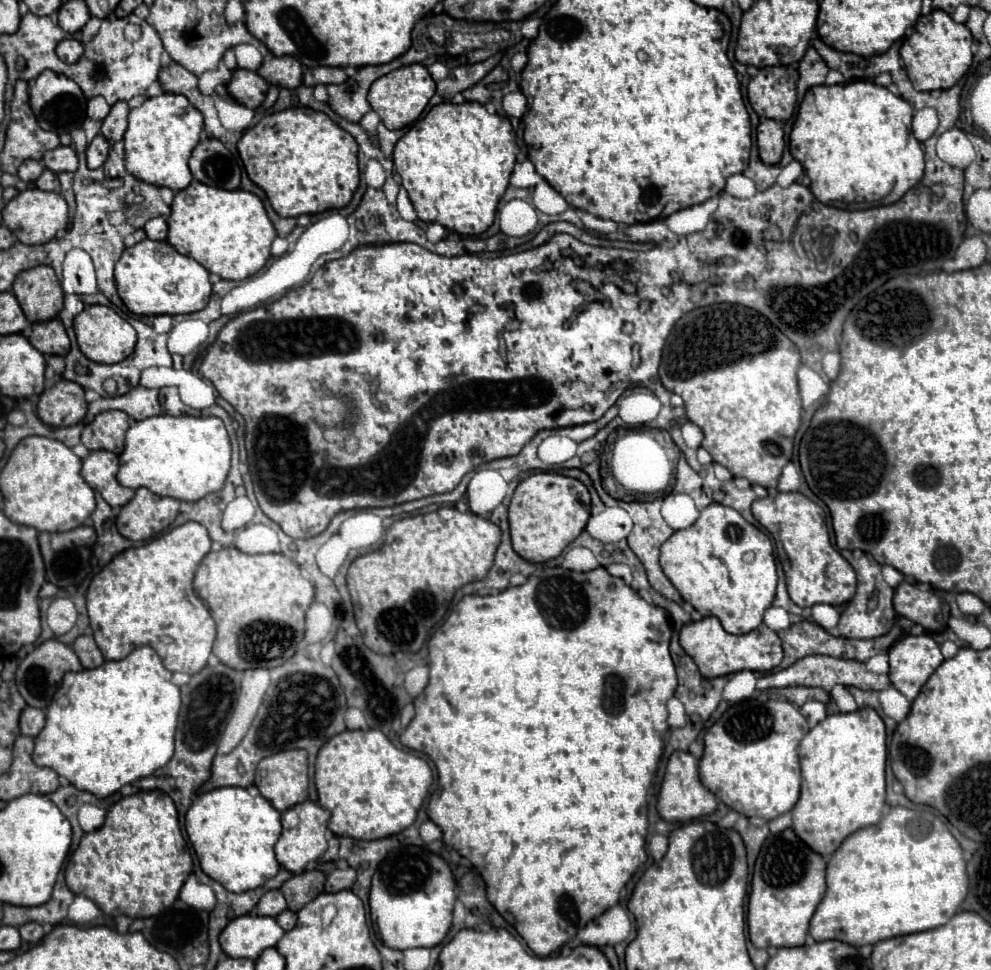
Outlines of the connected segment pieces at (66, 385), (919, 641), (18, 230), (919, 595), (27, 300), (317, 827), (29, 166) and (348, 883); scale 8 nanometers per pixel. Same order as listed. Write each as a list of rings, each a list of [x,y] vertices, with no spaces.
[[[60,380],[50,390],[44,390],[38,402],[38,416],[50,426],[78,424],[86,416],[86,410],[84,388],[70,380]]]
[[[930,634],[904,636],[890,648],[888,656],[890,682],[910,702],[920,694],[920,688],[944,660],[938,644]]]
[[[30,188],[12,198],[2,210],[4,226],[24,244],[46,244],[60,230],[68,226],[68,204],[58,192],[44,192],[38,188]]]
[[[902,582],[894,590],[894,608],[898,616],[904,616],[920,626],[924,626],[928,632],[942,632],[946,628],[944,620],[938,620],[936,614],[942,612],[948,616],[948,608],[942,598],[938,598],[934,592],[920,590],[918,586],[910,582]]]
[[[50,266],[20,272],[14,280],[14,294],[30,322],[52,320],[64,306],[62,286]]]
[[[302,802],[282,813],[282,836],[276,842],[276,858],[282,864],[282,868],[298,874],[305,870],[309,863],[316,862],[328,848],[327,824],[330,820],[330,812],[324,810],[318,802]]]
[[[26,160],[26,162],[18,168],[18,176],[20,176],[24,182],[36,182],[42,172],[44,172],[44,164],[38,162],[38,160]]]
[[[354,868],[334,870],[334,872],[328,876],[324,890],[326,890],[326,892],[340,892],[340,890],[352,888],[354,880],[356,880],[356,870],[354,870]]]

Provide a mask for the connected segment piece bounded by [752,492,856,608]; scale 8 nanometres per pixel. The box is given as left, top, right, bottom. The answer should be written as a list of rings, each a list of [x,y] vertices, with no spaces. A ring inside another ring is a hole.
[[[780,492],[774,496],[758,498],[752,504],[754,518],[770,532],[773,541],[776,542],[778,560],[782,562],[786,574],[788,594],[802,608],[814,604],[840,606],[856,594],[854,568],[831,544],[828,528],[820,512],[822,508],[800,492],[788,492],[788,494]]]

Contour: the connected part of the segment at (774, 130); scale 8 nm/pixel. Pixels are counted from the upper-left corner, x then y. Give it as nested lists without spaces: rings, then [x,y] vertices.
[[[762,120],[756,130],[756,142],[764,164],[778,164],[784,152],[784,130],[776,120]]]

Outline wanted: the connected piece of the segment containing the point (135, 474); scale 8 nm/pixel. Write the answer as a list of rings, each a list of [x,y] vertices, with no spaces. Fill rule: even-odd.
[[[152,416],[128,428],[126,448],[120,454],[118,482],[134,490],[144,486],[158,496],[196,502],[224,486],[230,454],[228,432],[216,416]]]

